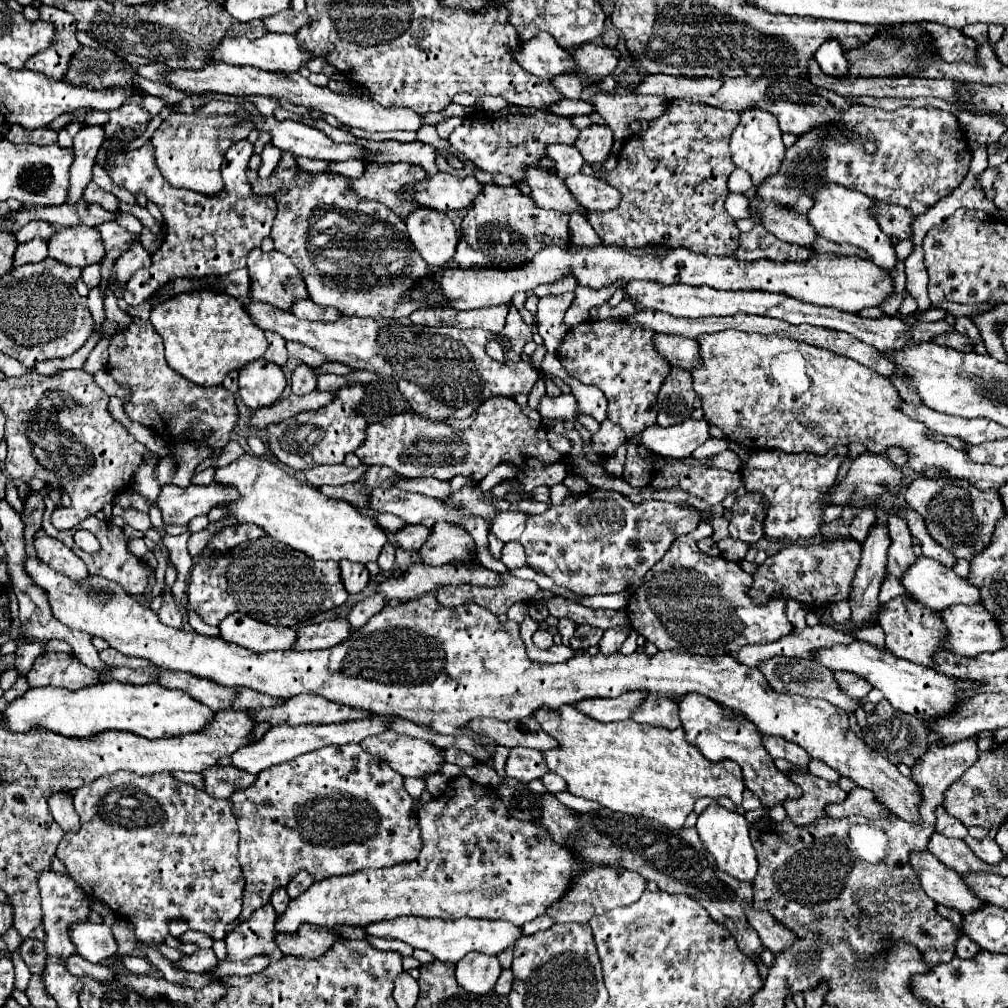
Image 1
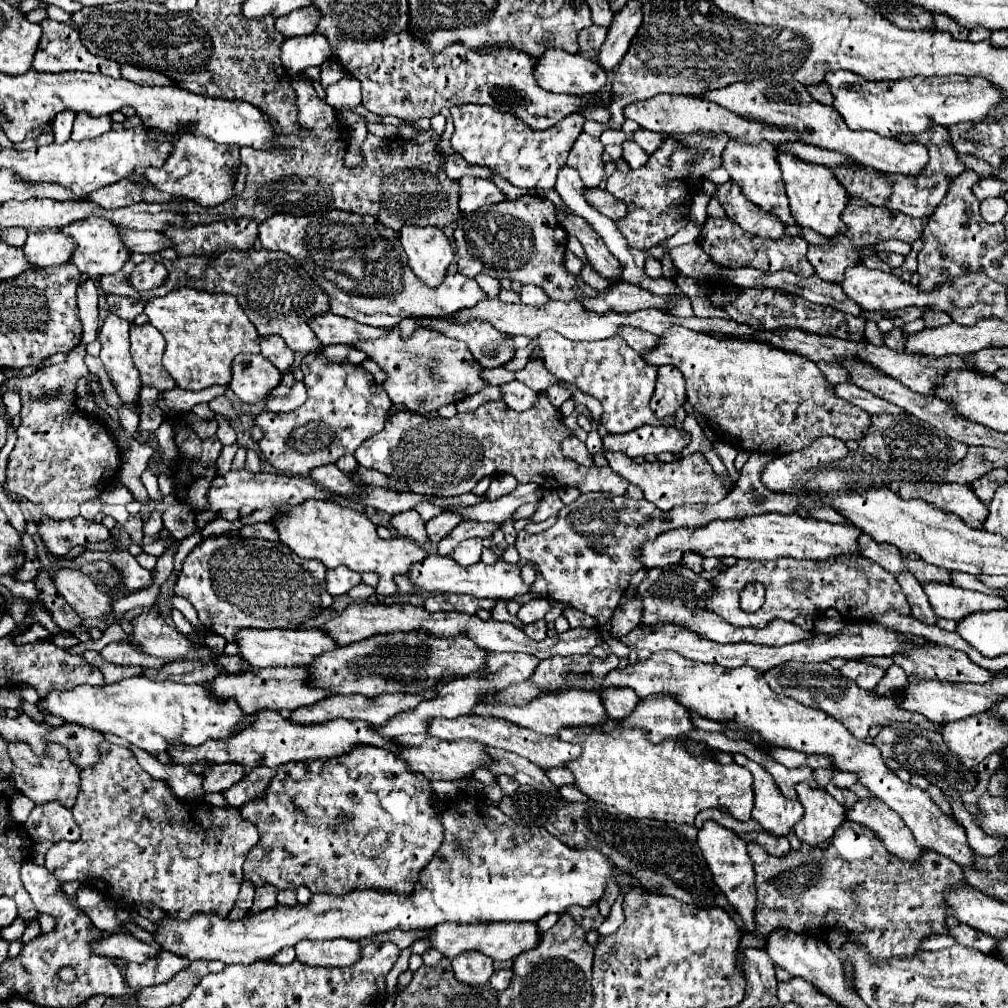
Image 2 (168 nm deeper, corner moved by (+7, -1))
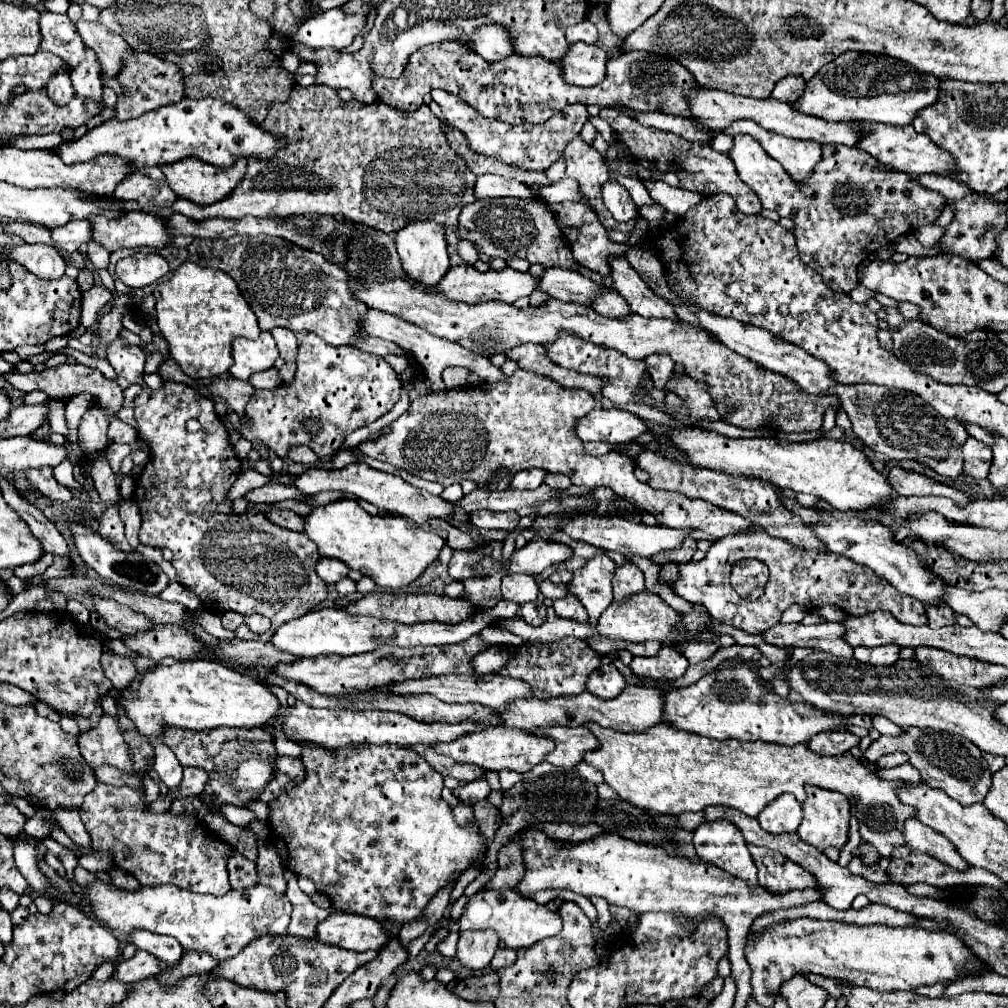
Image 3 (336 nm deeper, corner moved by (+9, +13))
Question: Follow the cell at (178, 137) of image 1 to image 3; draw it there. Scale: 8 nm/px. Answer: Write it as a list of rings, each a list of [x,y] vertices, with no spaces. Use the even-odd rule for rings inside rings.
[[[186,158],[186,160],[178,160],[174,164],[162,164],[160,170],[164,172],[164,176],[168,180],[168,186],[180,198],[192,200],[196,204],[214,204],[214,202],[226,198],[226,194],[230,194],[236,188],[236,184],[242,180],[242,176],[246,172],[246,160],[238,158],[232,166],[218,168],[218,166],[206,164],[204,160],[198,160],[198,158]]]

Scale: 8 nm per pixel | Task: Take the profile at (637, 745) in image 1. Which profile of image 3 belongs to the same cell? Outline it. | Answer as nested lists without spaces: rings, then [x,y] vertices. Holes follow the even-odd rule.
[[[586,724],[592,734],[598,738],[600,746],[596,750],[590,750],[584,754],[584,762],[594,766],[598,772],[602,772],[604,782],[626,802],[636,804],[638,808],[658,812],[658,814],[682,814],[682,812],[698,812],[708,806],[728,806],[744,812],[746,816],[758,816],[760,810],[778,798],[784,792],[790,792],[798,798],[798,802],[804,800],[804,784],[814,784],[828,790],[838,790],[846,796],[854,794],[858,796],[858,822],[862,832],[862,842],[872,844],[880,856],[890,858],[894,846],[902,846],[902,820],[914,816],[914,808],[902,804],[896,796],[896,788],[902,786],[902,782],[888,782],[876,776],[876,770],[872,770],[868,764],[860,764],[852,754],[838,754],[838,756],[820,756],[806,748],[806,744],[798,746],[780,746],[770,742],[740,742],[740,740],[710,740],[706,736],[690,734],[686,730],[680,730],[672,724],[658,724],[650,728],[650,732],[642,734],[624,734],[616,730],[600,728],[598,724]]]

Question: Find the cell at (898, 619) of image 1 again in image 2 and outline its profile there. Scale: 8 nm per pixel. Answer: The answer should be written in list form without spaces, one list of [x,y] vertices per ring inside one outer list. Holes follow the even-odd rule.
[[[934,644],[934,646],[916,646],[910,648],[906,654],[894,656],[894,662],[904,668],[908,676],[916,676],[916,680],[944,680],[944,682],[974,682],[974,684],[984,684],[992,682],[994,674],[978,664],[974,664],[964,652],[958,652],[954,648],[948,648],[944,644]]]

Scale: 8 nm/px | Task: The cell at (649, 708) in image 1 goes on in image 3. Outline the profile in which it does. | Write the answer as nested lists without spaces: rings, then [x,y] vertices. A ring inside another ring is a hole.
[[[600,664],[586,682],[586,690],[594,696],[600,696],[604,700],[616,698],[626,688],[626,678],[620,674],[620,670],[610,664]]]

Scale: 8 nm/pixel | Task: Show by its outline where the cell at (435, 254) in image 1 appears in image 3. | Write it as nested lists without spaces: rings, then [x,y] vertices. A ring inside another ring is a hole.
[[[424,220],[424,222],[410,222],[402,230],[396,232],[396,248],[402,260],[402,268],[406,274],[422,282],[426,286],[438,284],[438,280],[448,272],[450,262],[448,262],[448,250],[446,250],[446,238],[444,238],[444,226],[434,222],[434,220]]]

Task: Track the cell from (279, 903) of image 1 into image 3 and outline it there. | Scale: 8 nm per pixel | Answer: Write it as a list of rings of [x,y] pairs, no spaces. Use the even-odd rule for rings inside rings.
[[[285,869],[284,876],[288,882],[286,888],[286,896],[292,902],[292,922],[288,926],[288,934],[290,936],[300,936],[300,938],[314,938],[314,924],[318,924],[318,920],[324,920],[330,910],[322,910],[318,908],[310,896],[306,896],[300,888],[298,888],[298,877],[290,874],[290,871]]]

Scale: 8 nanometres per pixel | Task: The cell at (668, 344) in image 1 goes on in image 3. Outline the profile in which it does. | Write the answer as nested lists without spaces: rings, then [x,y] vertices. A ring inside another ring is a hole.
[[[606,292],[600,296],[600,300],[594,302],[592,306],[594,310],[598,310],[598,314],[606,316],[606,318],[616,318],[616,320],[626,320],[632,316],[630,306],[626,304],[626,300],[622,300],[622,296],[618,296],[618,292]]]

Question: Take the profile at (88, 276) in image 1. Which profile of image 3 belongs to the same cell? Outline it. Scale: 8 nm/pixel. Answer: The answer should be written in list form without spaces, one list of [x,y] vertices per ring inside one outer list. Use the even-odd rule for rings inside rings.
[[[90,286],[82,294],[82,326],[84,328],[94,328],[100,318],[100,310],[110,302],[112,292],[104,286]]]

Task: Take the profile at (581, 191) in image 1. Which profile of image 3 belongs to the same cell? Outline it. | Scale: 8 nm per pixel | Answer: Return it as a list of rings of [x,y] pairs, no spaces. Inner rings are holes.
[[[608,180],[602,186],[602,200],[604,200],[604,206],[612,212],[612,216],[618,222],[628,222],[628,220],[636,218],[636,214],[638,214],[638,208],[632,202],[628,190],[624,186],[620,186],[616,180]]]

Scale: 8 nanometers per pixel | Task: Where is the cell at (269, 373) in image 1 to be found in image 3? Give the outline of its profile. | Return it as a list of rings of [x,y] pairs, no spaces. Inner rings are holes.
[[[262,332],[258,340],[236,338],[232,344],[234,364],[230,374],[238,380],[250,380],[252,374],[264,372],[274,366],[278,358],[278,348],[270,332]]]

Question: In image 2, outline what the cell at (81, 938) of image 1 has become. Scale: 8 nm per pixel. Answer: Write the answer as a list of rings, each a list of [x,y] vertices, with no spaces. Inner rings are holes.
[[[112,934],[108,938],[102,938],[100,942],[94,942],[92,948],[102,956],[122,958],[126,962],[138,962],[138,964],[144,964],[146,960],[156,958],[162,952],[160,948],[154,948],[128,934]]]

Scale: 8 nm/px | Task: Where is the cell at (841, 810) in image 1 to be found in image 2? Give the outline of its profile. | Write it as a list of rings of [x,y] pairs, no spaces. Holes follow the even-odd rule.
[[[874,796],[858,800],[854,808],[848,810],[846,818],[878,834],[880,842],[884,842],[890,854],[896,854],[902,860],[912,860],[912,862],[920,860],[922,848],[914,842],[912,832],[904,824],[904,820],[894,810],[890,810],[882,800]]]

